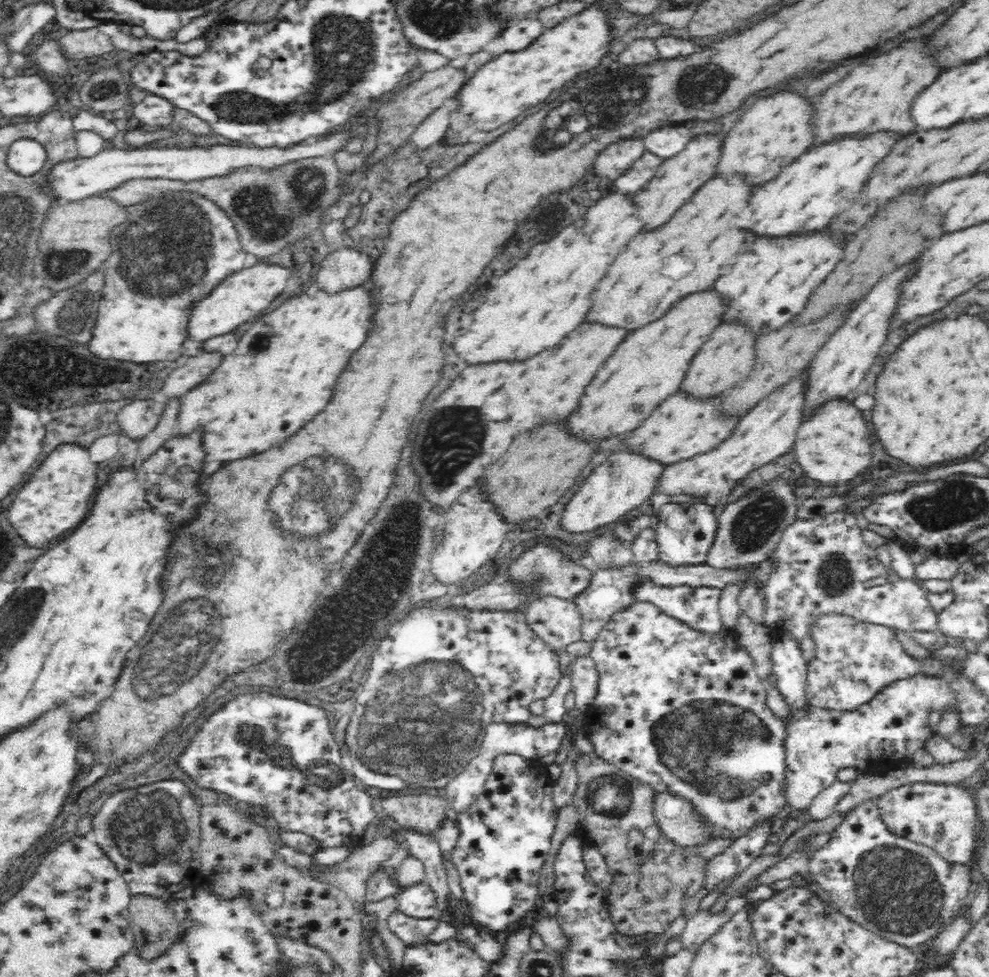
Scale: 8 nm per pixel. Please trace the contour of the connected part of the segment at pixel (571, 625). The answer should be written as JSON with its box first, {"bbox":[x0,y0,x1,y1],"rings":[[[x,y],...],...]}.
{"bbox":[523,595,583,651],"rings":[[[542,595],[523,609],[528,625],[556,651],[582,640],[583,618],[574,600]]]}

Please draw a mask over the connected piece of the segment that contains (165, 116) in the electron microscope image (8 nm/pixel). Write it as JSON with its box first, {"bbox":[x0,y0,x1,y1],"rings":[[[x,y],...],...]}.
{"bbox":[133,93,175,126],"rings":[[[150,93],[140,104],[135,105],[133,115],[136,116],[137,125],[169,126],[173,124],[175,108],[168,98]]]}

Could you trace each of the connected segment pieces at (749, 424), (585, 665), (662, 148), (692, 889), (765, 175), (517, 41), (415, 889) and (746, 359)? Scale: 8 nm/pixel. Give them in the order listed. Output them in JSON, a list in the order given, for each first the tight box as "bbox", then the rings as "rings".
[{"bbox":[652,376,804,500],"rings":[[[804,376],[800,380],[794,380],[790,382],[788,386],[784,386],[780,392],[774,392],[772,396],[764,398],[756,408],[752,408],[734,428],[734,432],[722,442],[718,444],[718,448],[714,448],[712,452],[706,452],[706,454],[700,454],[700,456],[694,456],[690,460],[684,460],[680,464],[672,464],[672,466],[666,466],[664,472],[660,474],[660,478],[656,480],[654,488],[652,488],[652,494],[666,494],[666,496],[680,496],[680,494],[686,494],[686,496],[696,496],[696,498],[712,498],[712,500],[720,500],[724,498],[726,494],[730,494],[732,490],[732,484],[742,481],[742,478],[746,478],[746,472],[750,472],[754,469],[762,468],[764,464],[768,464],[770,460],[774,460],[776,456],[784,454],[790,450],[792,442],[796,440],[796,430],[800,426],[800,408],[802,408],[802,384],[804,384]]]},{"bbox":[573,656,599,712],"rings":[[[591,656],[574,659],[576,659],[573,674],[575,708],[589,712],[590,705],[598,694],[599,670]]]},{"bbox":[642,128,692,158],"rings":[[[662,128],[655,129],[656,132],[650,132],[648,136],[642,138],[645,149],[653,155],[660,158],[670,158],[686,148],[686,144],[692,140],[692,134],[688,128]]]},{"bbox":[572,753,704,938],"rings":[[[595,753],[581,755],[577,760],[577,769],[579,785],[572,804],[578,809],[579,820],[589,830],[587,840],[604,856],[613,878],[606,892],[606,901],[615,927],[629,938],[647,935],[648,932],[662,934],[668,930],[672,921],[681,916],[684,904],[688,904],[688,900],[692,900],[692,896],[696,896],[702,887],[704,862],[701,858],[687,857],[682,848],[660,833],[652,814],[652,796],[656,792],[648,785],[639,783]]]},{"bbox":[716,94,812,186],"rings":[[[776,94],[772,98],[754,102],[724,136],[720,160],[716,164],[716,176],[740,176],[750,186],[772,180],[780,172],[780,168],[792,164],[792,160],[798,158],[812,142],[808,110],[808,102],[798,94]]]},{"bbox":[484,18,544,54],"rings":[[[523,18],[513,22],[512,26],[500,35],[499,39],[493,40],[484,50],[491,50],[495,54],[503,52],[518,52],[530,46],[540,34],[544,26],[536,18]]]},{"bbox":[396,881,438,918],"rings":[[[423,881],[400,886],[396,898],[397,908],[412,918],[438,918],[435,892]]]},{"bbox":[680,324,754,400],"rings":[[[720,324],[710,334],[710,338],[702,344],[696,356],[690,360],[684,372],[684,380],[680,382],[680,392],[696,400],[708,400],[732,388],[738,380],[742,380],[740,374],[746,374],[754,364],[752,344],[754,344],[754,338],[746,328],[740,328],[736,324]]]}]

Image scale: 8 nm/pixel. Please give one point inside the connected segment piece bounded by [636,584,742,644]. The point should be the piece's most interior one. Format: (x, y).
(697, 607)

